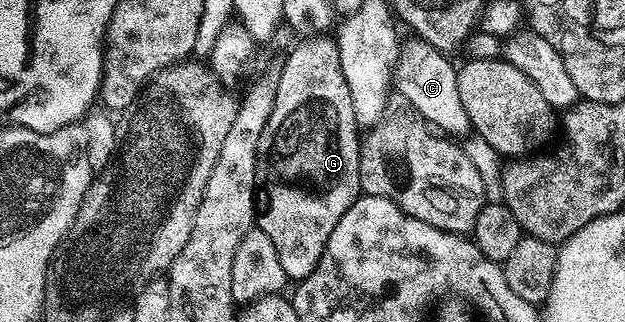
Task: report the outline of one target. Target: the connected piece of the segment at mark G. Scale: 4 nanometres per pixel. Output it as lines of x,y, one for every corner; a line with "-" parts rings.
309,36
294,48
285,62
285,68
277,77
277,91
275,92
275,108
271,108
271,116
267,116
267,128
263,128
263,136
259,136
259,148
257,149
257,196
255,199
255,226
267,234
268,239
275,244
279,262
289,280
300,280
311,276
319,264
319,260
325,251
327,240
331,232
335,232
335,224
351,208
351,204
362,193
361,177
361,138
359,127
355,120
355,108
351,104
351,92
347,92
347,80
343,80
343,68
339,64
339,48
336,41
329,36

